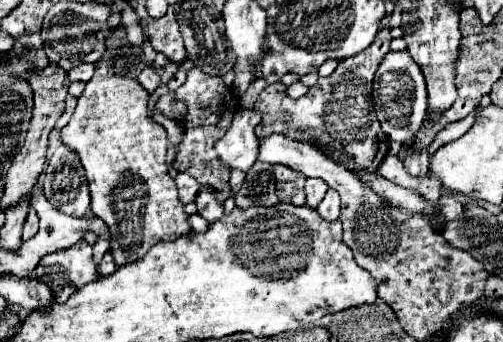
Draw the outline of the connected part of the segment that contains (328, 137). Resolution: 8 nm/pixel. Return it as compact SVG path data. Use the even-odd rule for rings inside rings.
M389 28L379 30L375 36L375 42L367 50L363 50L357 56L343 58L329 78L319 78L317 84L311 86L309 92L297 100L285 96L283 90L279 92L279 82L269 84L259 94L253 106L253 110L259 112L263 118L261 126L255 128L257 138L265 138L275 132L281 132L293 138L293 126L305 126L305 130L309 130L309 134L313 134L317 142L329 142L329 146L337 146L337 150L345 150L347 154L353 154L357 166L377 170L377 166L381 164L383 156L389 150L389 144L385 144L387 142L385 134L379 128L379 122L373 110L371 84L373 84L373 74L377 70L377 62L381 62L383 54L389 52L389 42L391 42ZM283 110L289 114L287 124L283 124L283 118L281 118ZM359 144L363 146L363 150L359 148Z

